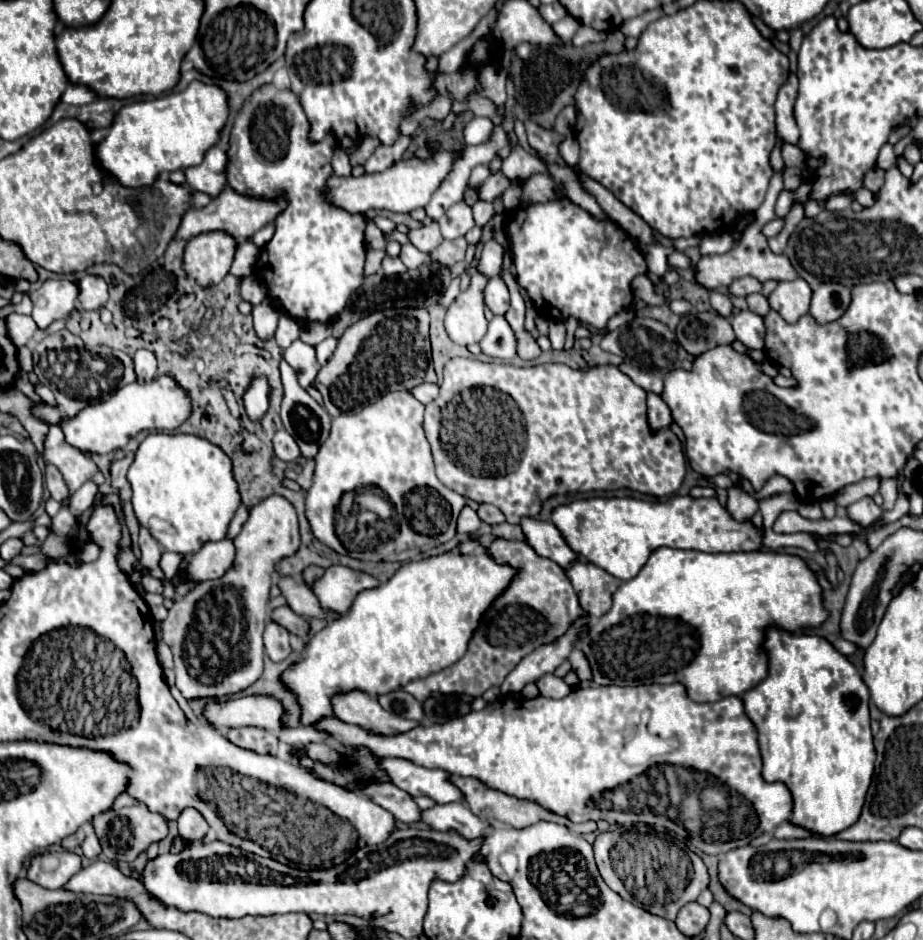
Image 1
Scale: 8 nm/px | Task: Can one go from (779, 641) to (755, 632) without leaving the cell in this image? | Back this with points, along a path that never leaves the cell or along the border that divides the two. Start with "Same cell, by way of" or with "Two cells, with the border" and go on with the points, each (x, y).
Two cells, with the border (768, 667), (769, 657), (767, 656), (767, 650), (765, 650), (765, 636), (767, 635), (767, 632), (770, 629), (777, 629), (791, 634), (803, 632)

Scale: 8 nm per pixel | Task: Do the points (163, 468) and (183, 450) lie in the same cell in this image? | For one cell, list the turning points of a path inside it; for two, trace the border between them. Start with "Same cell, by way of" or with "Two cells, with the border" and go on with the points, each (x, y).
Same cell, by way of (166, 471)

